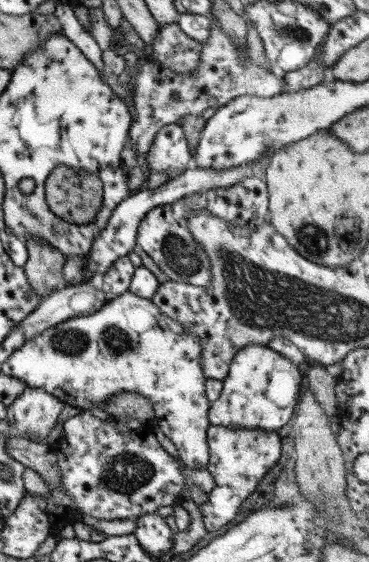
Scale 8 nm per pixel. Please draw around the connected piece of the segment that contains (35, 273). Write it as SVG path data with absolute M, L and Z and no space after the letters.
M25 238L23 243L28 257L22 269L33 292L39 299L44 298L62 287L65 258L56 248L38 238Z

